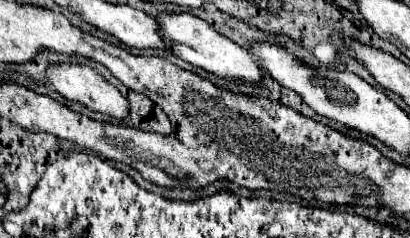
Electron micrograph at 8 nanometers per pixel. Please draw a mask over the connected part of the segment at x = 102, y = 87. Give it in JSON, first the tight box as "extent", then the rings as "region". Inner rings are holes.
{"extent":[46,63,128,119],"region":[[[52,63],[46,67],[46,79],[52,89],[56,89],[60,95],[64,95],[70,101],[78,101],[86,105],[92,111],[100,111],[106,115],[114,115],[118,119],[124,119],[128,115],[128,101],[120,95],[120,91],[110,85],[96,69],[88,65],[76,65],[76,63]]]}

